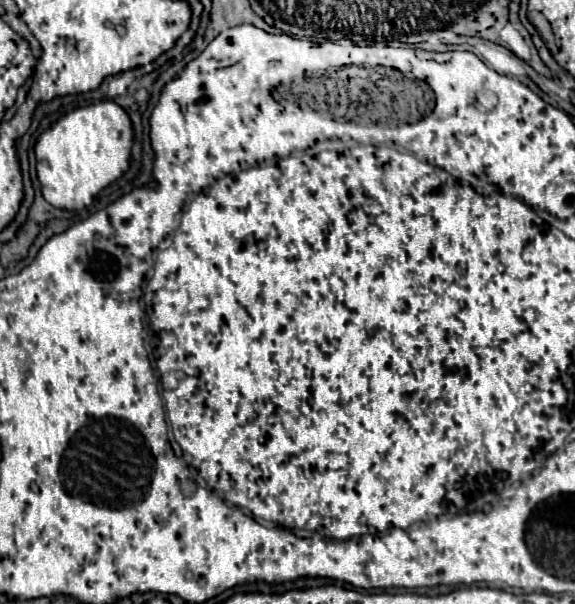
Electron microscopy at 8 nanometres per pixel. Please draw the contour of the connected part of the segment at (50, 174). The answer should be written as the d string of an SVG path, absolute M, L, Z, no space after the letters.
M105 100L99 104L91 104L85 108L77 108L71 114L63 116L55 122L55 126L43 132L35 144L37 156L37 176L43 186L43 198L61 210L81 210L91 204L91 200L107 188L111 182L119 180L129 170L133 146L133 124L127 112L115 104L113 100Z

